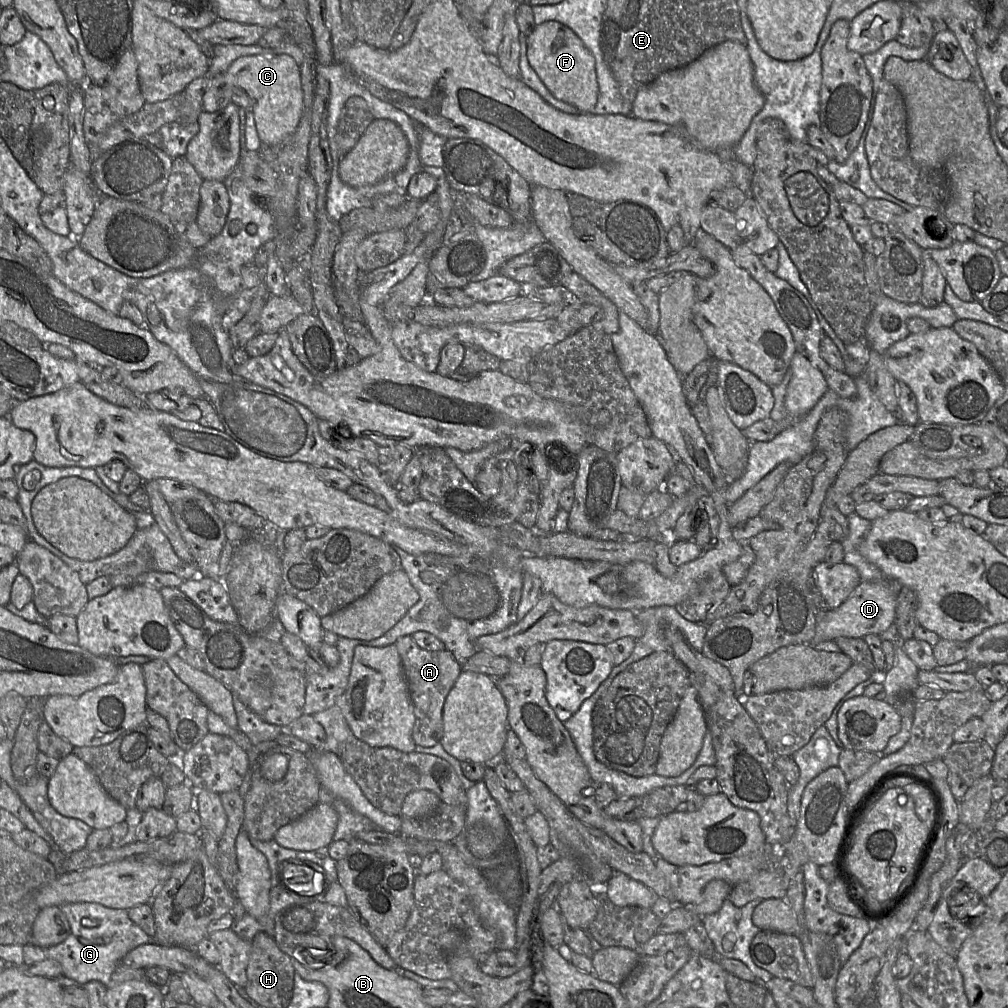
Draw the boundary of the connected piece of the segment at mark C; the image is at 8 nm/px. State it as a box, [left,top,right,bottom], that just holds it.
[203,54,304,145]

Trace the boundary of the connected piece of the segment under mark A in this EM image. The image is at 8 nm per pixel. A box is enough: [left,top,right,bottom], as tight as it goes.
[395,635,462,747]

